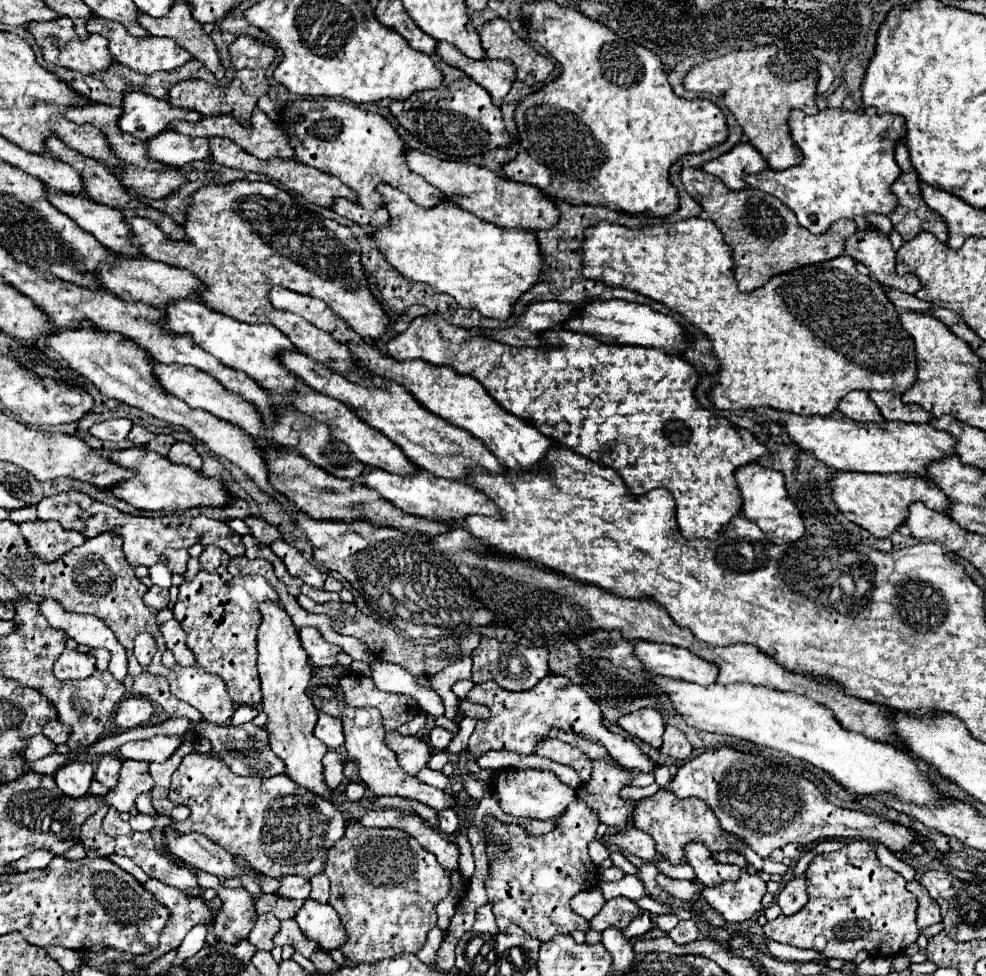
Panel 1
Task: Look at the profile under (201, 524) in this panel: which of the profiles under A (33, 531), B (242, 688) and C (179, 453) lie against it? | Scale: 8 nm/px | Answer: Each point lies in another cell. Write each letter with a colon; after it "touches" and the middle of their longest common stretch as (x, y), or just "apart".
A: touches (63, 526)
B: touches (218, 547)
C: apart

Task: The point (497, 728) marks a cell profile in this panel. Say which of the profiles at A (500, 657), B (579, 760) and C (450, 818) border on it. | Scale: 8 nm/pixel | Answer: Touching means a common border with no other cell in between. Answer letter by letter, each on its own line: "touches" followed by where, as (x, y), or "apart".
A: touches (512, 690)
B: touches (539, 744)
C: apart

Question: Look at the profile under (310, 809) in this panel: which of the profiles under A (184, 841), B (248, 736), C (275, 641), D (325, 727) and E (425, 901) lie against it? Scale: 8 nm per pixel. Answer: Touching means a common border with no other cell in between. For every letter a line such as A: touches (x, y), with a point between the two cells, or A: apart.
A: touches (203, 835)
B: touches (242, 775)
C: touches (306, 788)
D: apart
E: touches (331, 847)

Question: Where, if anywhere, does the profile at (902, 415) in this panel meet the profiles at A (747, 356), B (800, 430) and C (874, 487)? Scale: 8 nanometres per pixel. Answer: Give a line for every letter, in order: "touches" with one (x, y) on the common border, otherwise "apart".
A: touches (885, 390)
B: touches (906, 422)
C: apart

